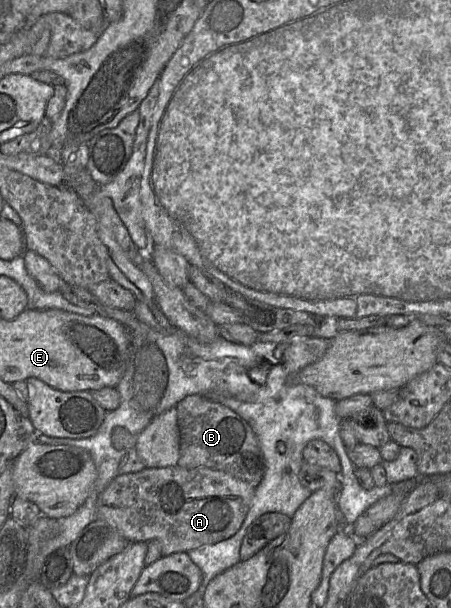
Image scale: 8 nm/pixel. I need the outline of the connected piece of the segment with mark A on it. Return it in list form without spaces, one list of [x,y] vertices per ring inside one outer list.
[[[208,467],[144,468],[136,473],[119,475],[107,485],[97,501],[96,519],[106,522],[129,543],[158,540],[162,556],[187,553],[200,546],[215,544],[232,537],[246,517],[255,489],[256,487],[226,472]]]

